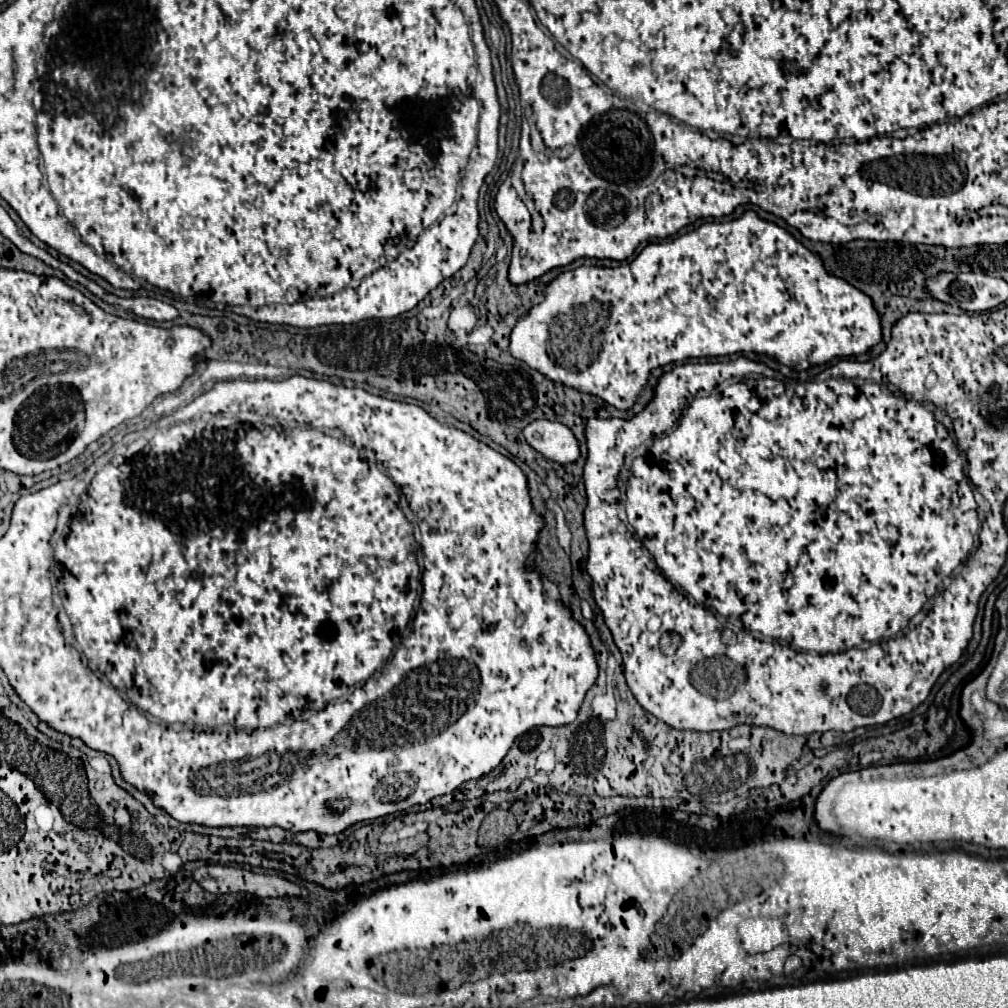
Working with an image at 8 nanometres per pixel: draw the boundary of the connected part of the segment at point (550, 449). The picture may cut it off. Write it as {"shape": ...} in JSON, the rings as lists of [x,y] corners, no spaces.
{"shape":[[[533,421],[523,431],[527,443],[539,451],[545,459],[551,459],[559,465],[575,463],[581,455],[579,443],[569,427],[565,427],[559,421]]]}

